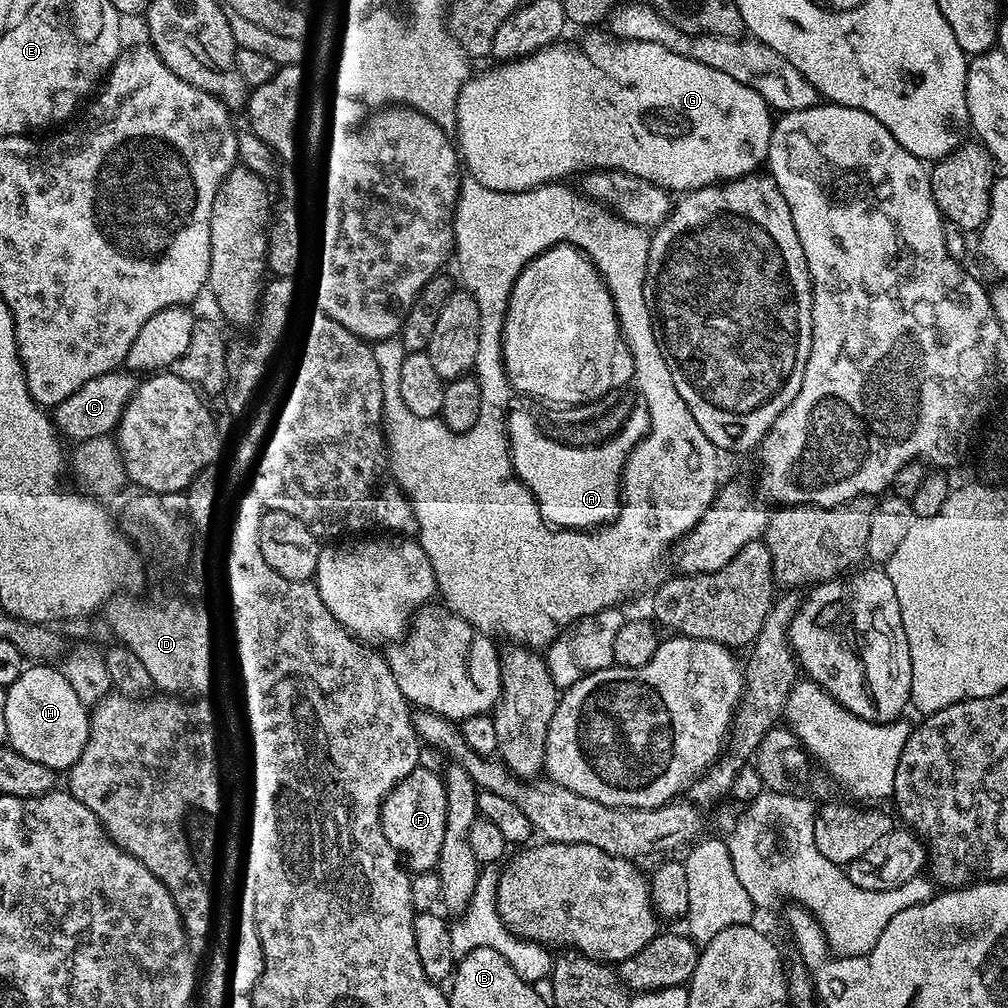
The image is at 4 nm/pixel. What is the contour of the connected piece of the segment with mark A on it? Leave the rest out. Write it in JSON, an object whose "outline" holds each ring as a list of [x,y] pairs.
{"outline":[[[638,404],[629,416],[618,437],[600,442],[598,446],[570,446],[565,441],[545,432],[532,420],[522,423],[515,436],[512,436],[512,451],[515,461],[520,462],[522,479],[539,502],[550,524],[564,530],[592,530],[596,520],[608,519],[616,510],[616,480],[624,469],[620,465],[620,456],[636,449],[641,440],[651,431],[652,419],[647,405]]]}

